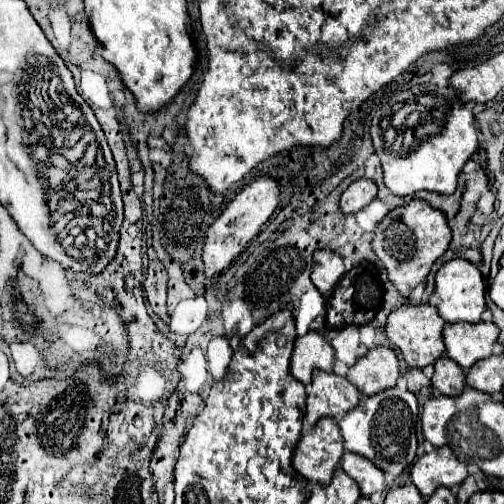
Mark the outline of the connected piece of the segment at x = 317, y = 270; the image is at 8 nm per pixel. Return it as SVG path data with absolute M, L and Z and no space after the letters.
M317 250L313 258L315 258L315 264L313 264L311 280L323 296L329 296L333 292L333 286L341 282L341 274L347 272L343 258L337 252L327 252L327 250Z

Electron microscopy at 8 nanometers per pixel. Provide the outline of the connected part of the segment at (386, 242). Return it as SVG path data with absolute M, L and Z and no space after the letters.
M413 198L409 204L393 208L375 228L373 232L373 252L381 260L387 270L389 280L397 286L403 298L409 298L411 290L425 282L427 274L431 272L433 262L445 254L451 242L451 228L447 218L441 210L431 208L425 200Z

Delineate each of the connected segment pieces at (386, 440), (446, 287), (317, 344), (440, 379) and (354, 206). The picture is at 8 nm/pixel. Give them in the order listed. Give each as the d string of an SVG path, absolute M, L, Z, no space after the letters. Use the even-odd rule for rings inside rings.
M389 388L375 396L361 398L359 406L339 420L345 450L369 458L369 462L373 462L381 472L397 478L407 466L413 464L417 454L417 434L415 434L417 414L419 414L417 398L409 390Z
M453 258L447 264L443 264L435 274L435 296L439 298L439 316L453 324L453 322L469 322L475 324L481 318L481 312L485 310L485 282L475 264L469 260Z
M307 332L295 342L291 356L291 374L305 386L311 382L313 370L333 372L335 350L319 332Z
M443 356L435 364L435 374L431 378L433 386L445 396L459 396L465 390L465 372L457 362Z
M359 178L359 180L351 182L347 186L347 190L341 194L341 212L355 214L375 198L377 198L375 182L369 178Z

